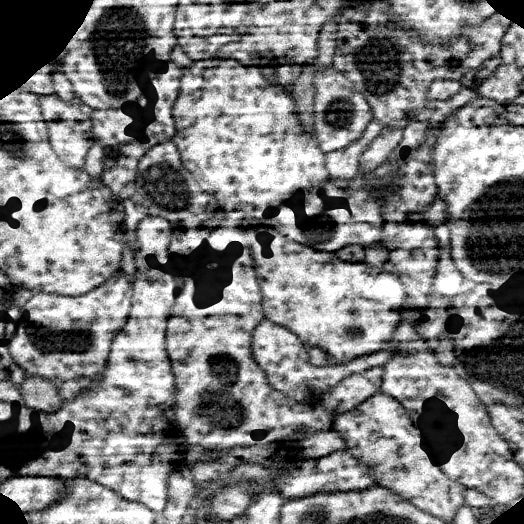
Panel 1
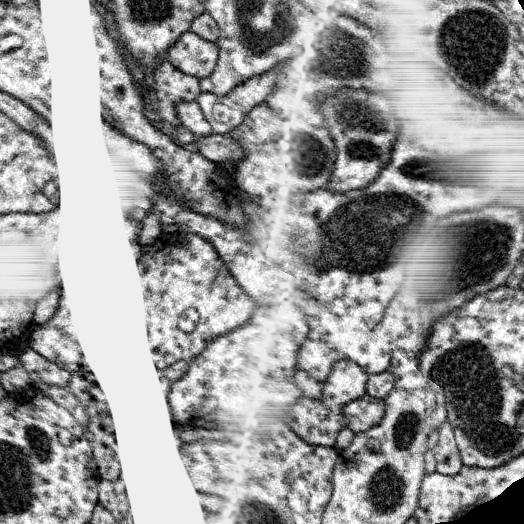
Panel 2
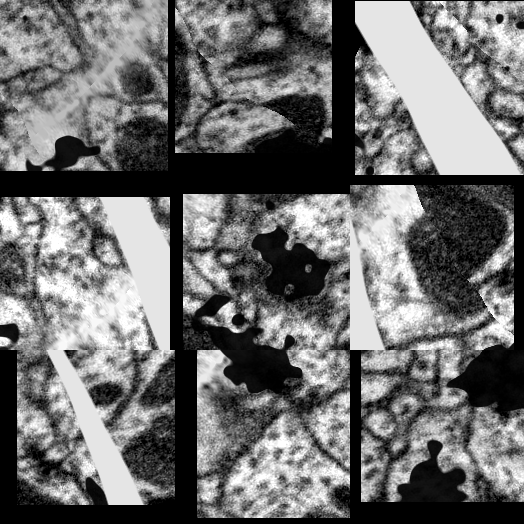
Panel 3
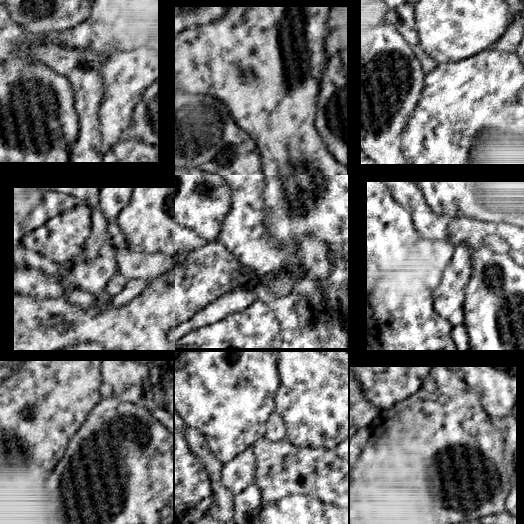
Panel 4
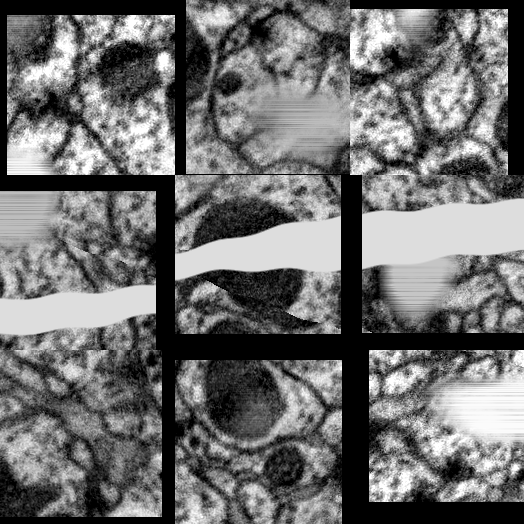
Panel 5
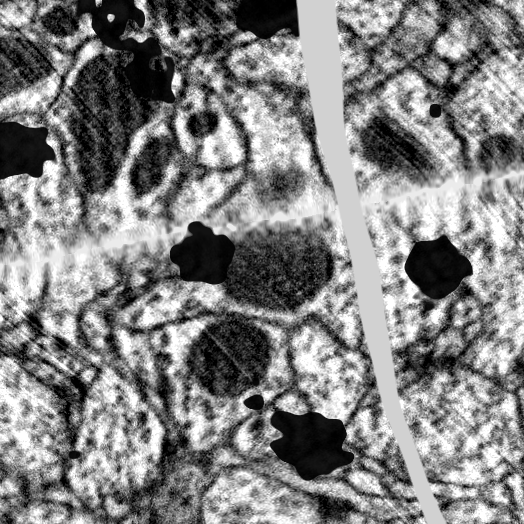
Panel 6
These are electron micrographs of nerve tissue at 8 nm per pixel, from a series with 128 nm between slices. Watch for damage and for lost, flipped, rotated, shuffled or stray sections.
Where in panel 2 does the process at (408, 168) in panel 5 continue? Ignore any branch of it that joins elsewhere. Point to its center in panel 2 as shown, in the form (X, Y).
(375, 485)

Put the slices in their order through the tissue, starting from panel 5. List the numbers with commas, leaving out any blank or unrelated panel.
5, 3, 6, 2, 4, 1

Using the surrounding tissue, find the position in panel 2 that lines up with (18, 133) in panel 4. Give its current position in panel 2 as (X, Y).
(241, 8)

